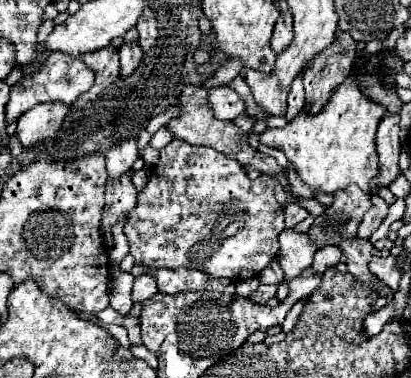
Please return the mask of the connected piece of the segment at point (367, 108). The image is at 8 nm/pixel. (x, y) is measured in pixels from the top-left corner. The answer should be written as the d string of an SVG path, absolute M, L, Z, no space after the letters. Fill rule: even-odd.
M355 76L335 86L327 106L319 114L303 114L303 110L287 122L285 128L275 128L275 146L283 150L295 166L299 178L313 190L333 194L335 190L357 184L369 192L369 182L379 170L375 154L375 130L387 112L385 106L373 102L357 84Z

